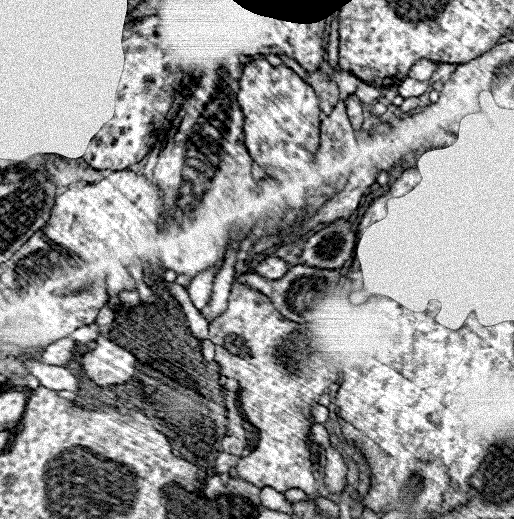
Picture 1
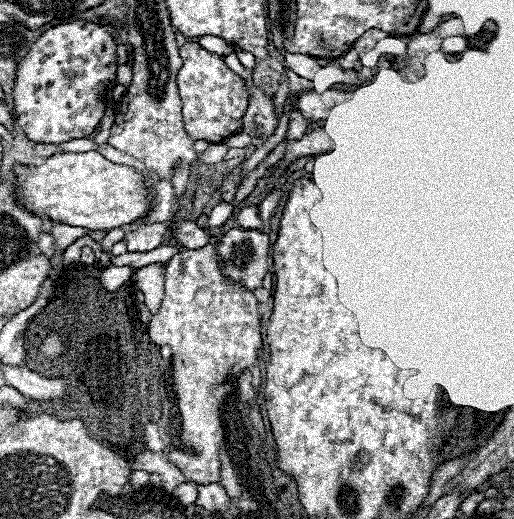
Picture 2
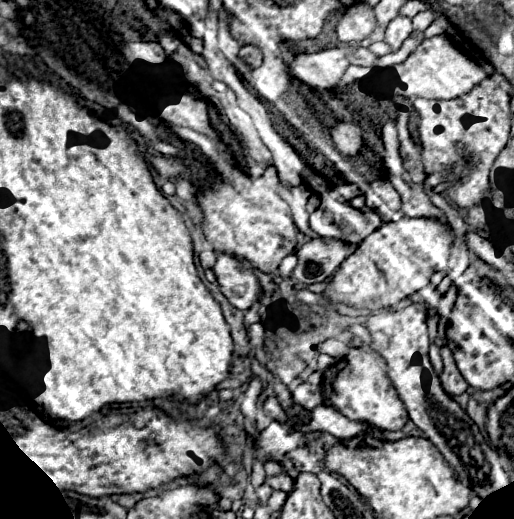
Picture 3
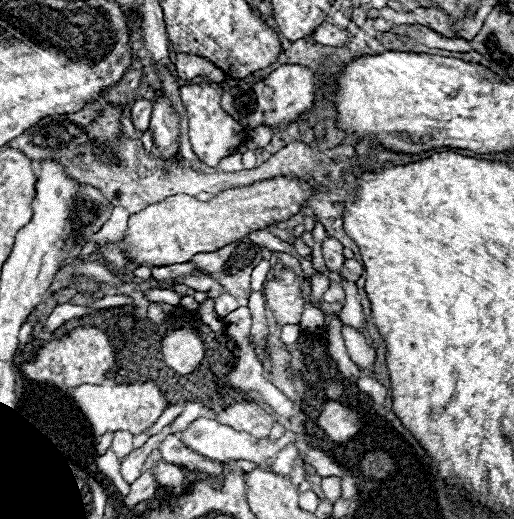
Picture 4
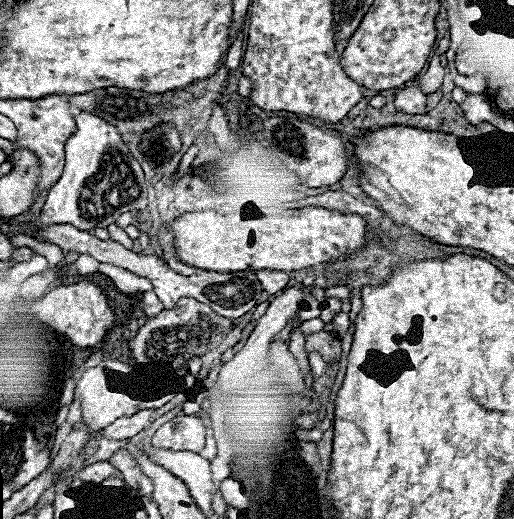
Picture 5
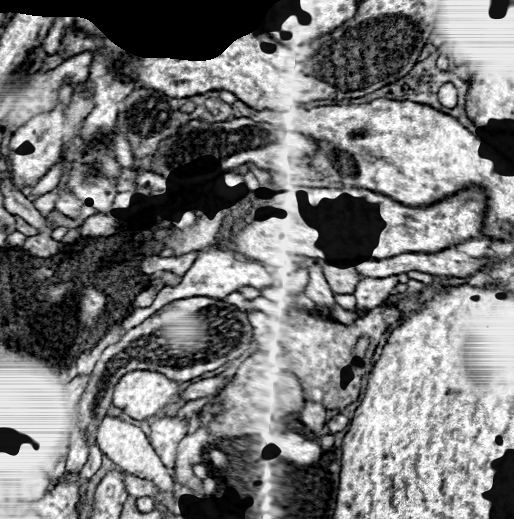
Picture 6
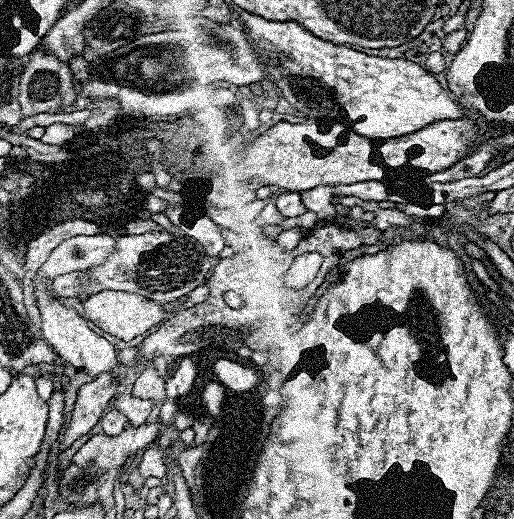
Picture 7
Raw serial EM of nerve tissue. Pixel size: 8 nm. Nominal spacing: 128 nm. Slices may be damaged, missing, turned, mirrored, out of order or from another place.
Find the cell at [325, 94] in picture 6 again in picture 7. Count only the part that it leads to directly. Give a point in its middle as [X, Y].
[374, 2]

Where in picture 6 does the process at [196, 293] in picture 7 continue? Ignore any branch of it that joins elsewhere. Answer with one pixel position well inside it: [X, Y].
[205, 388]

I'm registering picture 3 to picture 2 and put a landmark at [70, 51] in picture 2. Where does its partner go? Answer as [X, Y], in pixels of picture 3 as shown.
[502, 358]

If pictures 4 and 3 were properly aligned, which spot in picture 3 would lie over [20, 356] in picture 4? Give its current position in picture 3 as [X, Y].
[507, 113]

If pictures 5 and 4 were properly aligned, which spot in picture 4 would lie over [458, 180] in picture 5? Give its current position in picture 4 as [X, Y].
[410, 86]

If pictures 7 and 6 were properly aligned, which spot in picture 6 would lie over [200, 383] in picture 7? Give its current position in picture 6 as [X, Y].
[245, 477]

